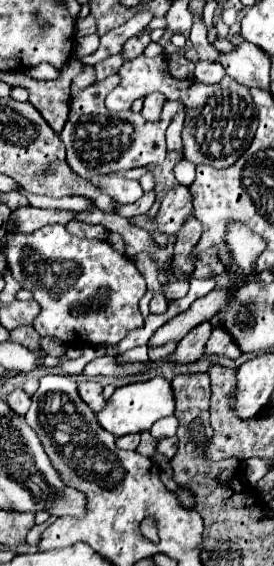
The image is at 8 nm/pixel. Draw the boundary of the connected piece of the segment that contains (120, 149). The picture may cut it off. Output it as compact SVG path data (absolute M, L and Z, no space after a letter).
M110 75L98 83L92 83L90 87L82 89L78 95L72 97L70 115L64 125L64 131L60 133L62 143L66 145L66 161L72 167L74 173L78 173L84 179L96 179L102 175L120 173L134 167L148 167L158 165L166 157L166 127L170 125L176 111L180 111L184 105L178 101L166 101L160 113L158 121L146 121L140 113L112 113L104 105L106 95L120 83L118 75Z

